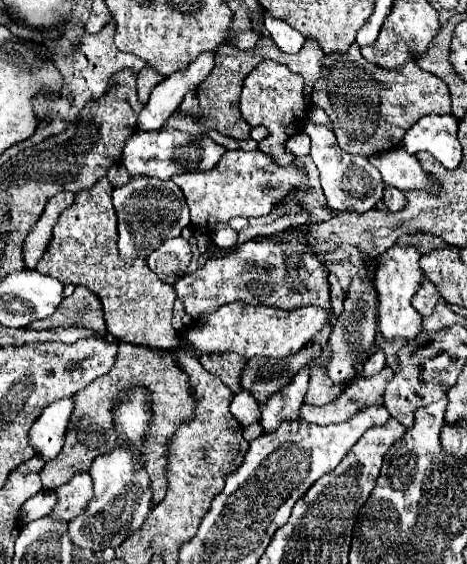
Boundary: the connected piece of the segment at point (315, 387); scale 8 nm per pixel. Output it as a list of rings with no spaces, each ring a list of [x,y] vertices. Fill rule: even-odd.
[[[323,347],[321,357],[309,365],[311,379],[309,379],[309,391],[305,395],[305,403],[309,405],[327,405],[341,395],[341,389],[333,385],[325,375],[327,359],[329,359],[329,347]]]

